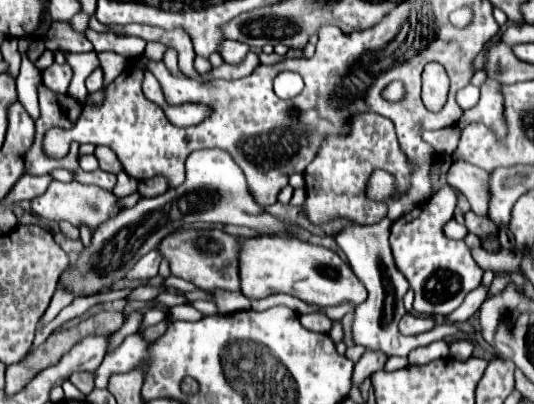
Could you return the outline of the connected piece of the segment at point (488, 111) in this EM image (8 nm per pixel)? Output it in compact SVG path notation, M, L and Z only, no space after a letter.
M486 79L486 83L482 85L482 97L478 101L476 107L464 111L462 119L458 121L460 127L464 127L470 121L480 121L484 125L488 125L490 129L494 129L500 137L506 133L506 125L502 121L502 95L500 95L500 83Z

